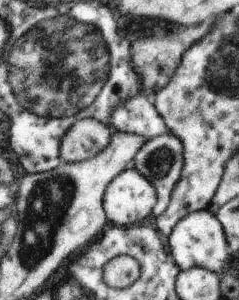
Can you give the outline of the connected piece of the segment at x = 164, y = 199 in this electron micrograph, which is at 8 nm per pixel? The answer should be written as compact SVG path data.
M167 132L145 142L135 157L135 167L154 183L158 191L155 217L161 216L169 208L174 188L182 178L184 152L181 139Z

